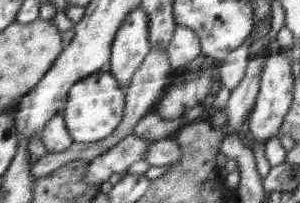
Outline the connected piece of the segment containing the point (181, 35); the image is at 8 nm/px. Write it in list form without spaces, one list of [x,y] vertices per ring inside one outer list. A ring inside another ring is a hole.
[[[176,26],[168,45],[168,53],[172,70],[177,70],[199,57],[200,39],[192,29]]]

